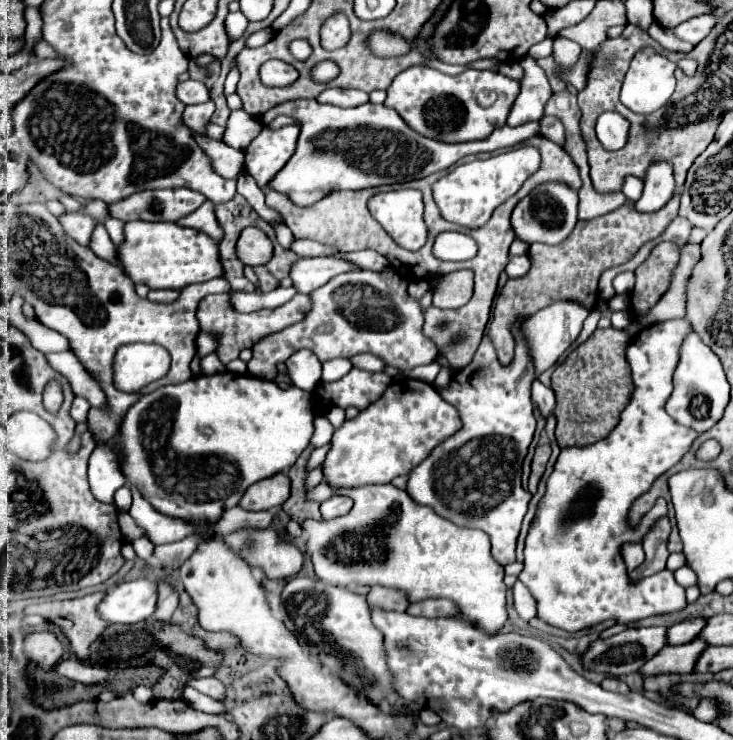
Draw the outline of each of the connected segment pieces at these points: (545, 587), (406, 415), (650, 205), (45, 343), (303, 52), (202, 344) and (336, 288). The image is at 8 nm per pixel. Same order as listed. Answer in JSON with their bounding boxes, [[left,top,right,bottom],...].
[[519,320,699,632],[323,378,459,488],[635,162,675,212],[9,296,71,354],[289,40,311,60],[197,332,219,356],[247,268,437,380]]

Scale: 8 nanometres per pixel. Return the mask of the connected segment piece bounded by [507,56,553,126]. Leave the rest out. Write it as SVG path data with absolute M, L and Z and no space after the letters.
M531 56L519 60L519 64L525 68L525 78L521 80L521 92L509 112L507 126L521 126L525 122L541 120L545 104L553 96L545 72Z

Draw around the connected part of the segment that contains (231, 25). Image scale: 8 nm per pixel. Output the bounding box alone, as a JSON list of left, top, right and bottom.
[225,12,249,42]

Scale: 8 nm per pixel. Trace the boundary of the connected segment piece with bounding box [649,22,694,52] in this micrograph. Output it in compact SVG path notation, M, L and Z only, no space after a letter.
M653 22L653 24L651 24L649 34L651 34L651 38L655 38L655 40L657 40L663 48L667 48L667 50L691 52L694 48L694 46L689 42L685 42L685 40L677 38L677 36L675 36L675 32L673 32L673 28L661 28L661 26L657 26L657 22Z

